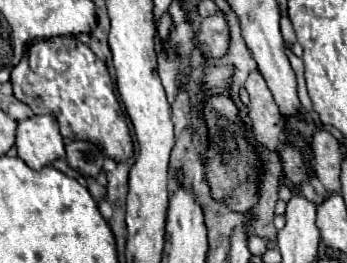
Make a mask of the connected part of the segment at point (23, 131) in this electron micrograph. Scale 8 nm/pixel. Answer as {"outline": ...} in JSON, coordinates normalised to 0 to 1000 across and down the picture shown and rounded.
{"outline":[[[98,437],[52,468],[52,597],[92,643],[121,643],[161,605],[184,605],[184,536],[156,437]]]}

